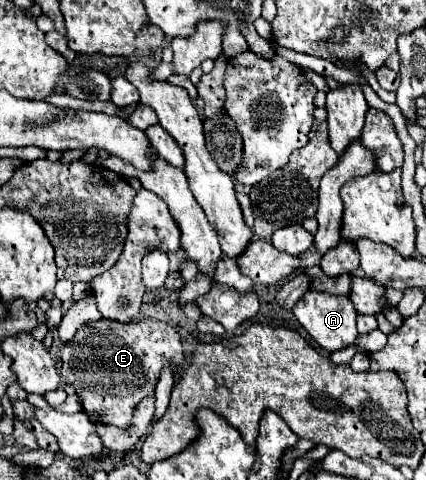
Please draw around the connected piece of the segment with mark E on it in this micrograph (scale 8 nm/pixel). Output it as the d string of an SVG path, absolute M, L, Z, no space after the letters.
M97 319L75 333L63 347L61 361L61 377L77 389L89 419L117 427L129 427L137 403L155 395L155 383L165 367L181 369L185 365L177 331L157 319L139 319L127 325Z

